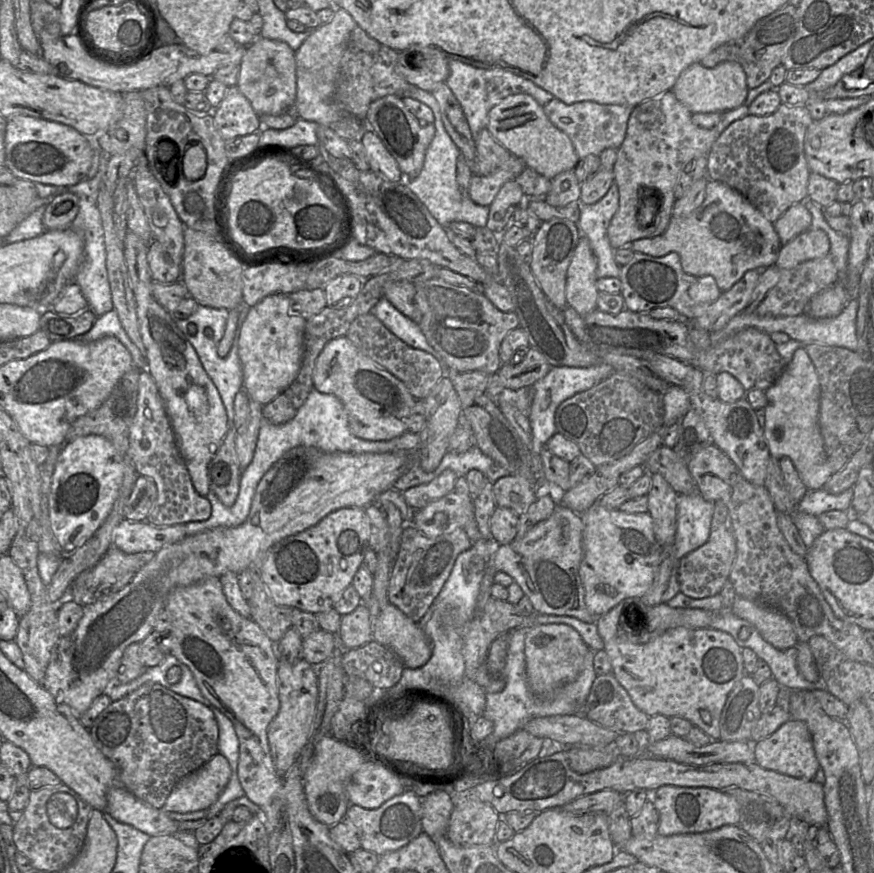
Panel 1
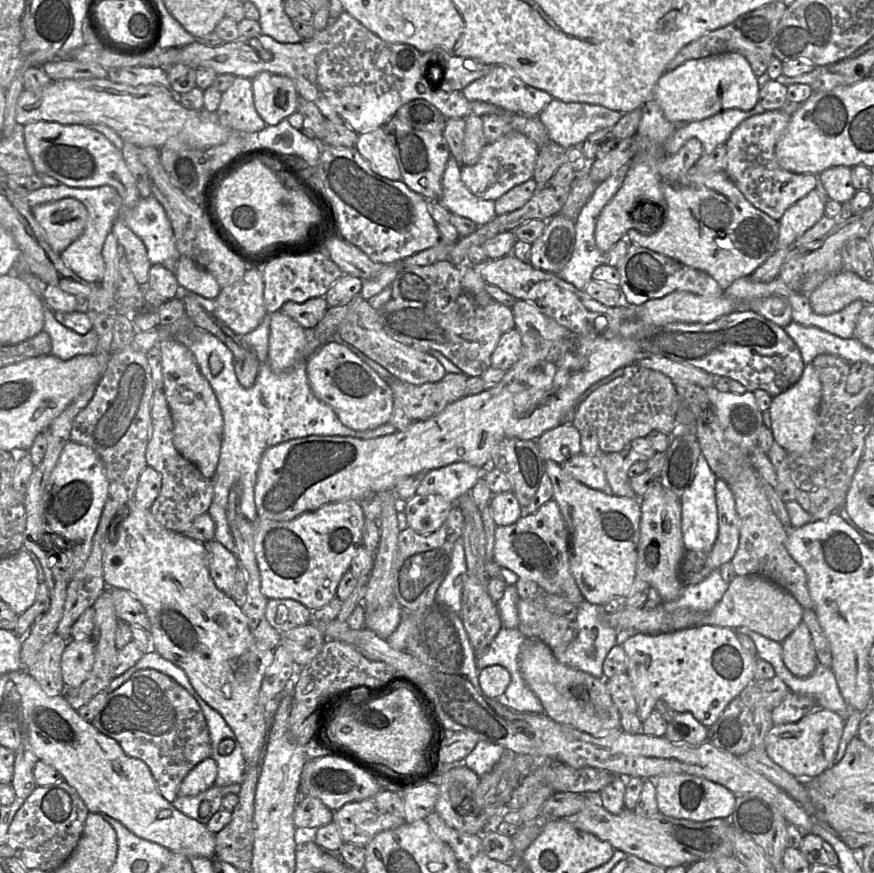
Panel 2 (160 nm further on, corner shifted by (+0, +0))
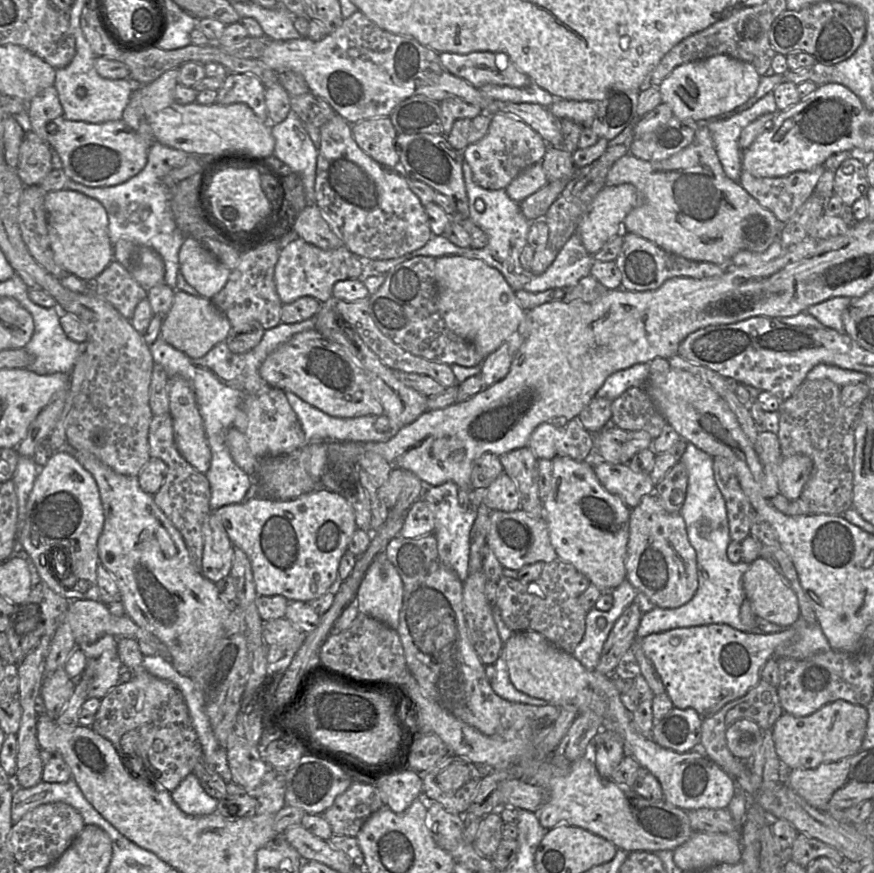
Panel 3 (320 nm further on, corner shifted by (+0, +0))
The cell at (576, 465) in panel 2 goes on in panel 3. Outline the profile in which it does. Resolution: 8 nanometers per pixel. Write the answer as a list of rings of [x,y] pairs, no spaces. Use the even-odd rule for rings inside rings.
[[[599,460],[593,463],[593,469],[601,485],[609,493],[619,496],[631,510],[645,495],[655,491],[656,485],[649,474],[635,472],[628,464]]]

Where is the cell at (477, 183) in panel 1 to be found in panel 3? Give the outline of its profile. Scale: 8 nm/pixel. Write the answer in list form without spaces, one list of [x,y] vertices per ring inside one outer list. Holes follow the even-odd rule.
[[[497,113],[492,116],[487,134],[462,151],[463,160],[471,167],[474,182],[487,190],[505,189],[522,171],[541,162],[547,143],[522,120]]]

